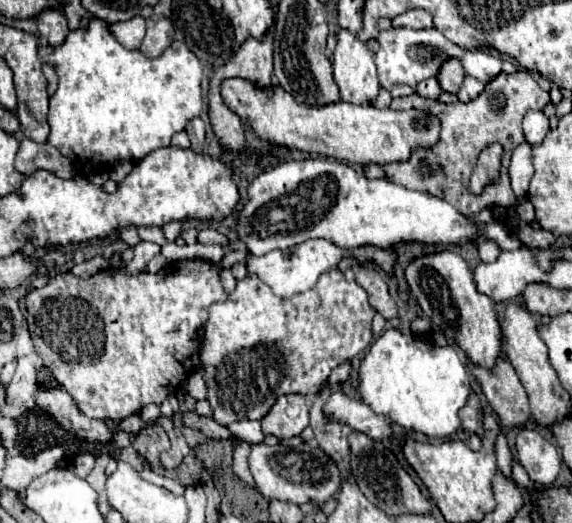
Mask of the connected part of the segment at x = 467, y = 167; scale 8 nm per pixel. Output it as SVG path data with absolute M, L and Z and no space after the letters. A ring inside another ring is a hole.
M516 70L514 74L500 72L492 82L486 84L486 90L472 102L454 102L454 104L442 104L438 100L424 100L418 94L394 98L390 108L392 110L426 110L440 118L440 140L434 146L414 150L406 162L390 162L390 166L382 166L384 178L392 180L394 184L400 184L408 190L420 190L428 192L432 196L442 196L448 200L454 208L464 210L464 214L478 214L486 206L514 206L516 194L510 188L508 178L508 164L510 156L516 146L524 142L522 134L522 118L528 110L544 110L544 106L550 104L550 94L544 92L538 82L532 78L526 70ZM490 144L502 144L502 166L496 182L490 182L488 188L484 188L480 194L472 194L468 184L472 170L476 166L476 160L480 152Z

